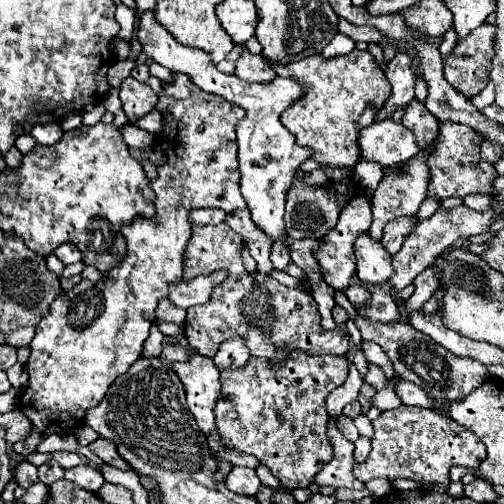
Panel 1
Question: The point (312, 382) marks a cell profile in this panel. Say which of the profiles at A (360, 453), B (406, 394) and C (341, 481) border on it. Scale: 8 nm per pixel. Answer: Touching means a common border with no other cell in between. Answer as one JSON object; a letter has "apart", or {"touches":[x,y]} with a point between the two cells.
{"A":"apart","B":"apart","C":{"touches":[331,447]}}

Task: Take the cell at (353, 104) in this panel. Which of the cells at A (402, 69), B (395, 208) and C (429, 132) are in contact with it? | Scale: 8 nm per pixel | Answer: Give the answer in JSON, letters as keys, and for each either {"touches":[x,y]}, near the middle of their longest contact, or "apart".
{"A":{"touches":[390,92]},"B":"apart","C":"apart"}

